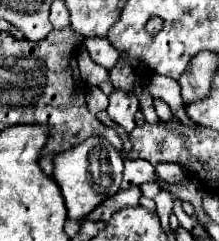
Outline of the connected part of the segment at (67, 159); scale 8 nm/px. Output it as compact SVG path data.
M94 134L92 138L86 138L78 146L54 156L54 182L60 186L62 198L68 208L70 220L84 220L90 210L94 210L100 202L114 196L120 190L122 182L122 170L124 160L120 152L100 134Z

